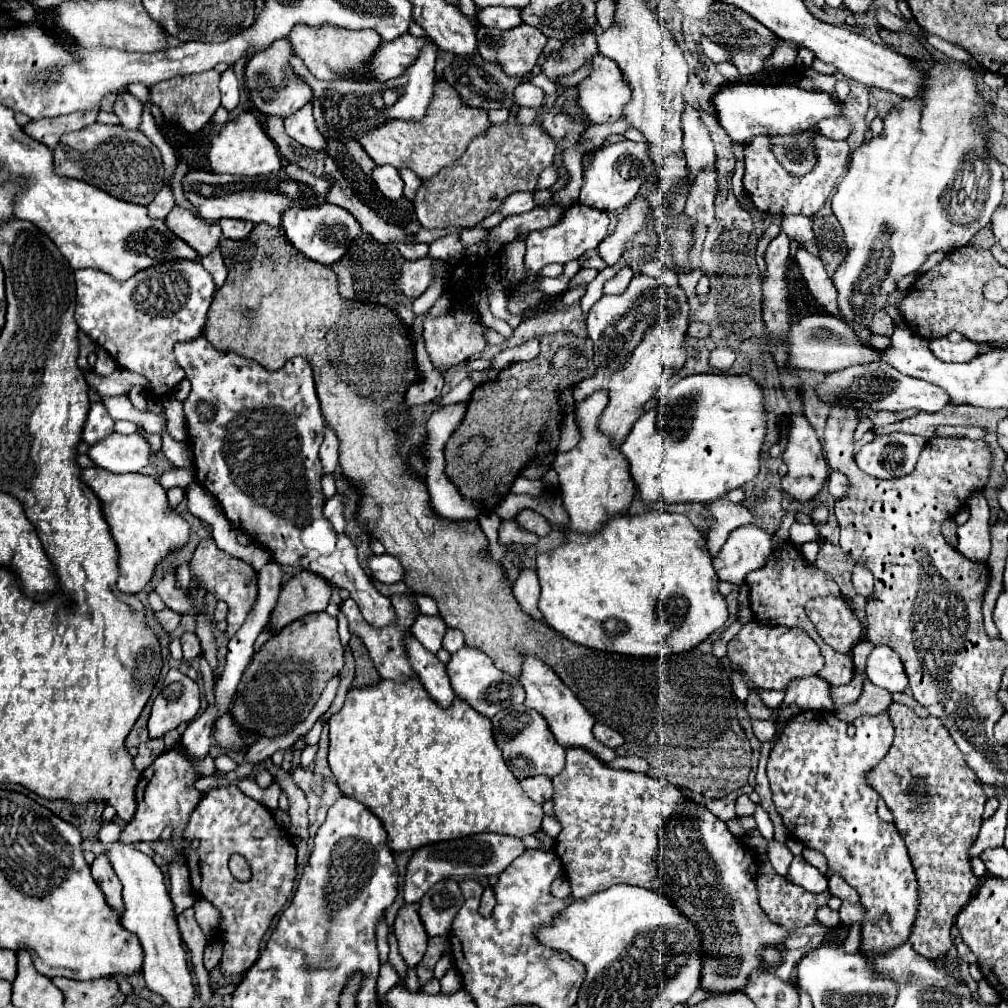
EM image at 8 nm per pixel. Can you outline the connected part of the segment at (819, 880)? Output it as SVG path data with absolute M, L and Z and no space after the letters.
M794 856L786 880L790 884L802 886L804 890L810 890L812 894L820 894L824 890L828 890L828 878L812 864L808 864L802 856Z

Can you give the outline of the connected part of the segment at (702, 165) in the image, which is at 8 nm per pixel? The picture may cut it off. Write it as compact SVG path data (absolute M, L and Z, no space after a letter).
M684 104L682 112L682 130L684 130L684 152L688 160L688 174L690 182L696 182L696 176L706 168L716 166L716 152L710 132L700 120L700 114Z

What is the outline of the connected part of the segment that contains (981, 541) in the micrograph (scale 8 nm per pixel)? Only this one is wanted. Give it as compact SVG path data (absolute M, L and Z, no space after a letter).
M974 494L974 498L970 498L968 502L968 508L970 508L970 520L958 526L956 548L970 560L986 562L990 554L990 526L988 526L990 508L986 504L984 494Z

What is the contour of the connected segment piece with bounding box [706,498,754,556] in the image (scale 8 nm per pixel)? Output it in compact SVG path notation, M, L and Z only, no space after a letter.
M726 498L714 500L706 504L710 514L712 514L712 528L710 528L710 536L708 536L708 550L710 556L716 556L718 550L722 548L722 544L726 542L728 534L742 526L742 524L750 524L754 514L750 514L744 506L734 504Z

